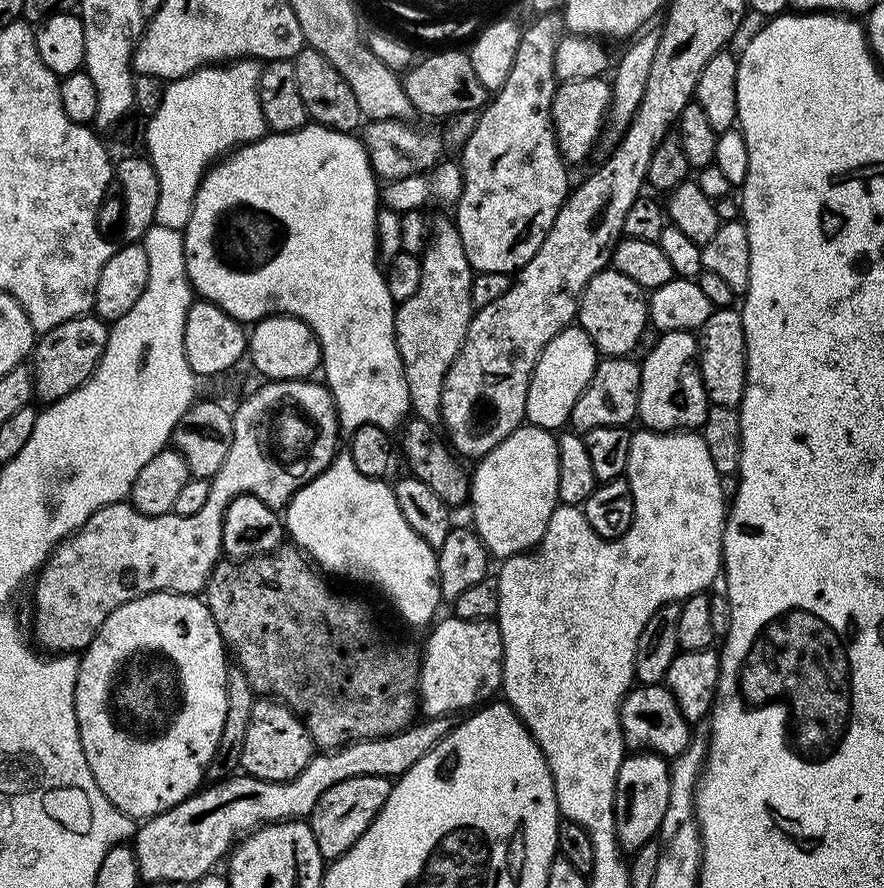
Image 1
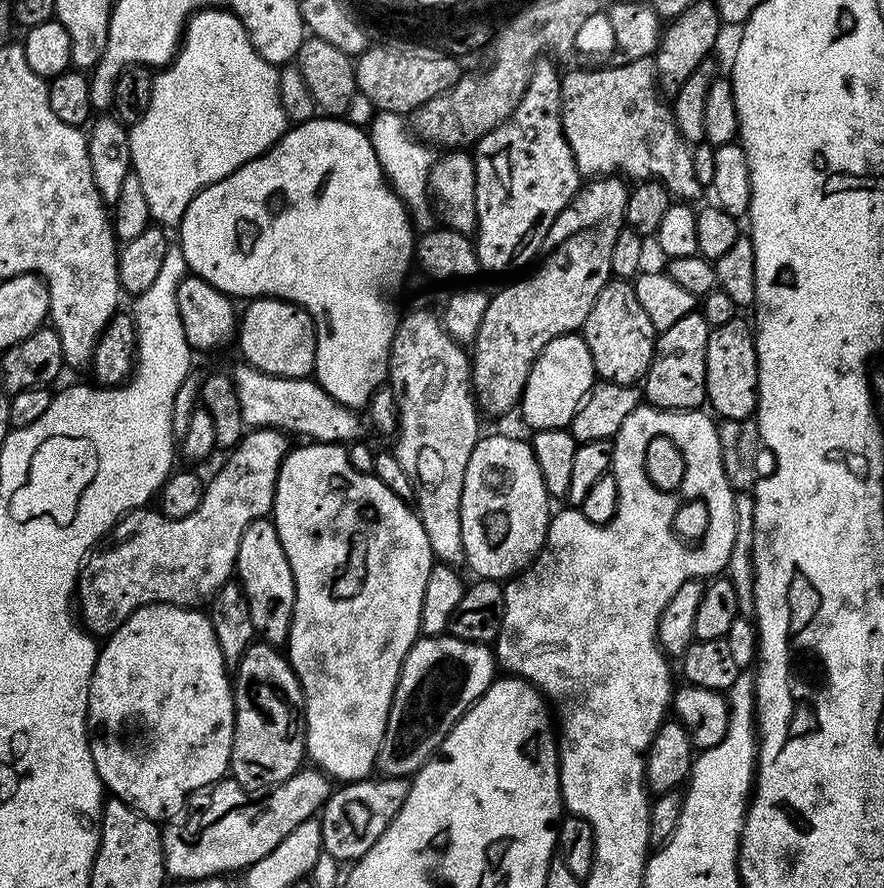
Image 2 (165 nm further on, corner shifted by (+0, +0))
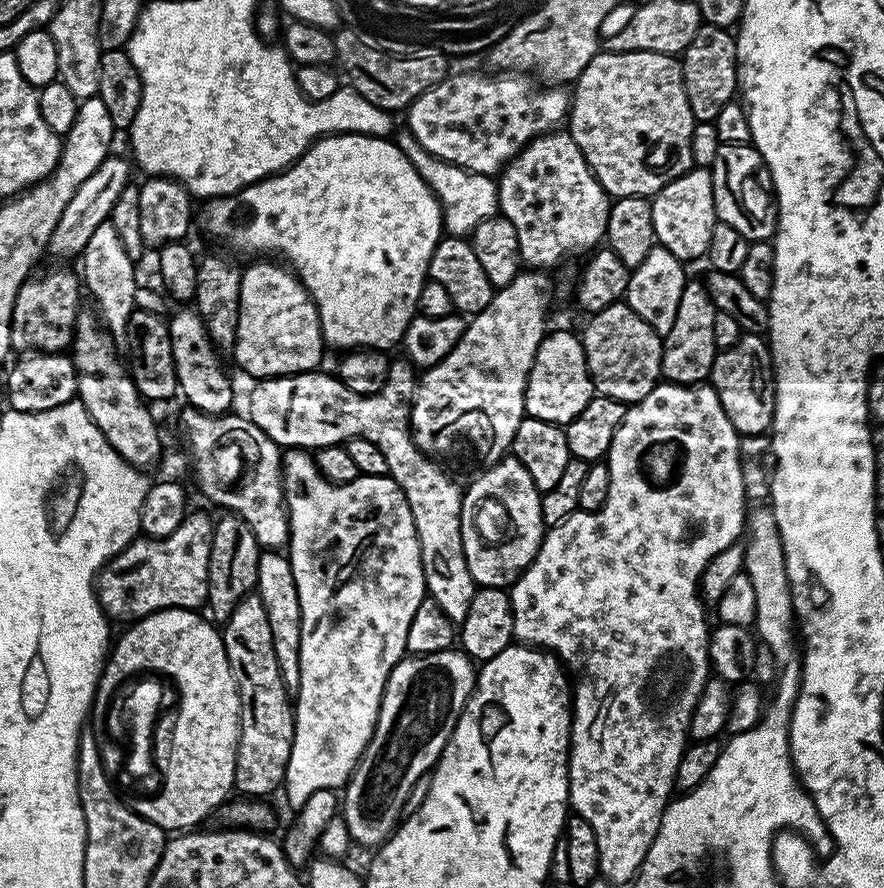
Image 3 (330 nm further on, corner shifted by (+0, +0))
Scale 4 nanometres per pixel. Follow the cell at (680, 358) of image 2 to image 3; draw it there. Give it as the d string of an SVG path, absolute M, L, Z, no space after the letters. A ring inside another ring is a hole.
M689 279L682 290L682 298L678 302L678 314L674 318L674 326L670 334L662 339L661 377L669 384L702 384L711 377L712 363L718 349L714 346L714 318L716 307L710 294L704 289L699 279Z

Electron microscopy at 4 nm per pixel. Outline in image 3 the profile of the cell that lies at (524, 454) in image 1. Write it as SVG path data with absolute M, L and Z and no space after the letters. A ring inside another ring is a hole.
M508 454L497 464L489 464L484 472L464 492L462 502L462 546L466 550L466 566L470 566L470 574L474 582L481 588L507 589L516 583L536 557L536 551L544 540L546 525L542 518L540 498L542 493L534 486L534 478L530 478L526 466L518 462L516 457Z

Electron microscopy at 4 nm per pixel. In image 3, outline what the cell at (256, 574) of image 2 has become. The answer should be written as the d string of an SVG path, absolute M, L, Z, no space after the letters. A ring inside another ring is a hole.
M261 551L254 592L262 598L262 606L266 606L266 618L270 621L270 634L274 637L274 655L278 657L278 670L282 670L282 682L289 693L294 694L300 689L302 606L298 602L298 586L294 586L294 570L283 551Z

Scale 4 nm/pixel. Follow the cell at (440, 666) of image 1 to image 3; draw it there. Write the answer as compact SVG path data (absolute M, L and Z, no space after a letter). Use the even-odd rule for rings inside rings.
M455 647L425 656L408 654L394 666L384 687L380 713L370 742L348 777L347 785L342 792L342 815L348 827L349 841L356 843L357 840L372 850L383 844L395 832L404 812L404 800L410 794L410 790L414 790L414 782L429 775L436 767L436 761L439 760L462 714L464 704L470 698L472 687L476 684L476 674L477 669L473 661Z

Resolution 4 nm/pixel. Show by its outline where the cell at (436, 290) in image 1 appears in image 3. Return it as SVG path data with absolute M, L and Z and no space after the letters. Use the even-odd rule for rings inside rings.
M393 359L388 365L388 377L378 390L369 396L354 394L342 381L339 375L327 376L324 370L315 372L296 372L292 376L269 376L261 379L252 388L248 396L246 415L258 426L258 430L265 432L271 440L284 450L315 450L334 446L344 446L349 440L365 440L374 442L382 455L386 457L388 475L394 482L398 482L402 495L410 506L410 514L414 518L414 530L418 534L418 546L422 558L422 574L427 599L438 602L442 614L454 626L460 625L470 610L470 598L474 598L477 584L470 574L470 566L466 566L466 550L462 546L462 502L464 492L442 469L433 457L424 455L412 441L410 431L410 405L412 396L416 393L418 372L407 359Z

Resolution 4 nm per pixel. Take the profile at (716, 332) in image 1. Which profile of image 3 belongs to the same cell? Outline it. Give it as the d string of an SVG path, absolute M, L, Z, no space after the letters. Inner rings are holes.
M742 334L729 348L721 348L712 363L712 388L730 418L730 426L741 436L762 436L771 429L774 418L776 377L772 374L772 352L764 336Z

